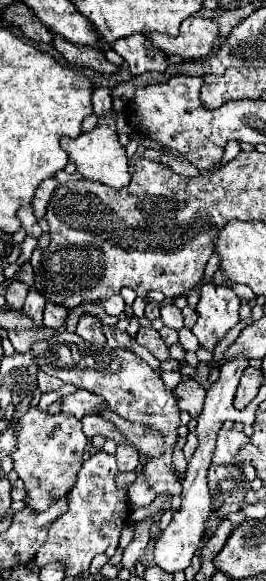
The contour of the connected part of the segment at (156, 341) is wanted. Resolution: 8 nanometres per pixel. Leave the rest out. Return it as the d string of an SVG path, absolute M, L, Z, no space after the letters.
M141 328L139 334L135 336L135 340L137 340L137 344L145 346L147 350L151 350L157 360L171 360L169 348L165 346L165 342L163 342L163 338L161 338L161 334L157 330L153 330L153 328Z

